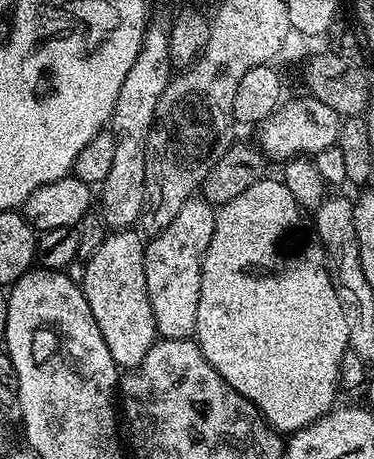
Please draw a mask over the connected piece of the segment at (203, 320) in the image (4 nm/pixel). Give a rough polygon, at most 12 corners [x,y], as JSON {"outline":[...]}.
{"outline":[[261,178],[214,218],[194,336],[279,434],[335,407],[344,306]]}

